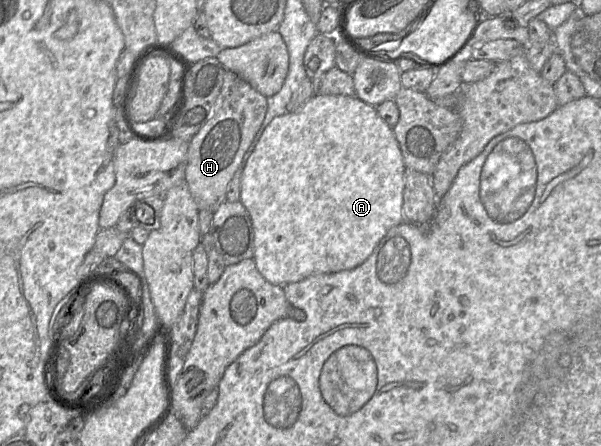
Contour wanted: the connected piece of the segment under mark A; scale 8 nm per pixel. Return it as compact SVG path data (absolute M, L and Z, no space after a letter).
M313 95L297 112L276 116L265 128L250 155L240 182L240 202L249 212L254 230L253 259L260 274L271 284L285 286L318 273L335 273L355 268L374 251L388 231L403 221L403 193L407 167L398 141L390 127L377 113L376 107L357 96Z

